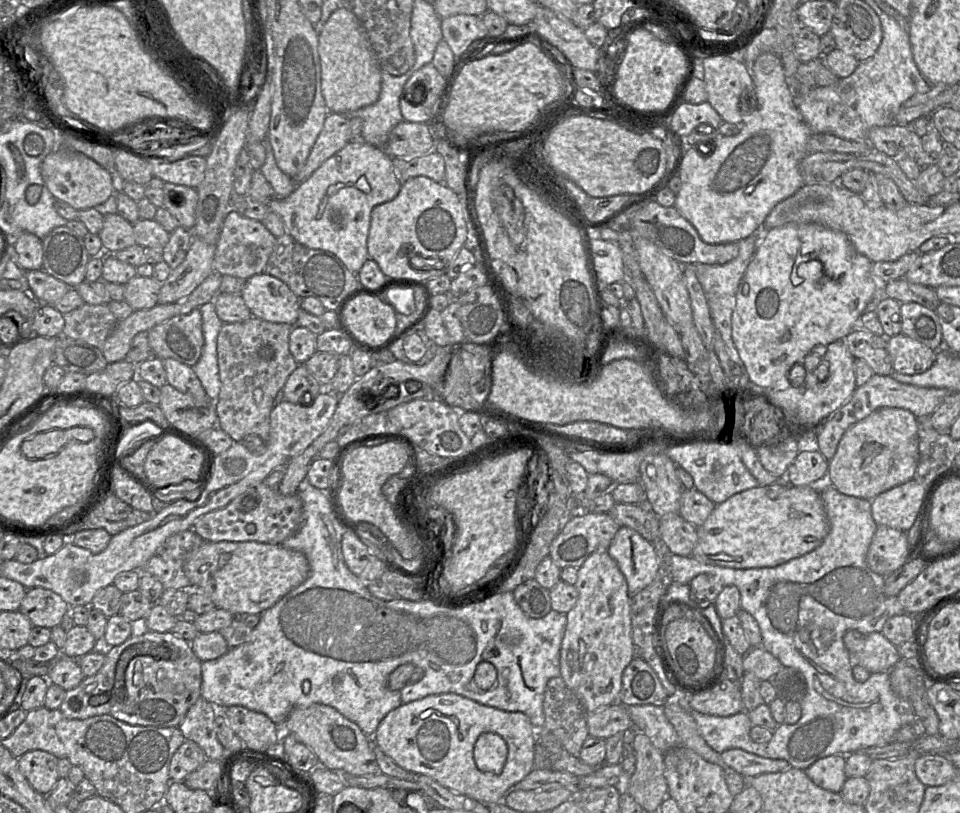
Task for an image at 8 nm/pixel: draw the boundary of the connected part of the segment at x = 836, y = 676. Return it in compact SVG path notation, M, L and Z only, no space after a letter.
M823 481L822 483L814 483L811 486L816 486L816 489L821 493L821 498L823 500L823 504L825 507L826 515L829 522L829 531L823 542L811 552L800 556L798 558L794 558L786 563L780 564L775 567L762 567L762 568L732 568L725 566L716 566L716 565L708 565L702 563L695 559L692 556L681 556L677 554L673 554L671 557L671 580L682 584L689 584L694 577L701 573L707 573L717 577L724 586L734 585L740 591L740 608L750 613L755 620L757 621L761 635L762 635L762 644L761 646L770 652L773 656L775 656L785 667L793 668L795 671L799 671L806 682L806 693L803 699L800 702L801 706L801 717L795 724L778 724L778 726L774 729L772 738L770 741L766 743L757 743L753 741L750 737L750 730L752 727L752 723L748 716L748 712L744 710L736 713L731 716L722 717L722 716L714 716L700 713L690 706L690 694L680 694L676 697L676 703L679 704L684 710L686 710L695 720L697 724L697 728L699 733L705 740L708 746L710 746L713 750L718 753L722 753L728 749L738 748L745 750L746 752L750 752L752 754L756 754L763 758L769 759L783 759L786 760L791 767L798 768L801 770L807 769L810 765L816 762L818 759L823 757L831 756L831 755L844 755L847 756L851 753L859 751L864 748L876 747L876 746L885 746L893 741L893 738L897 731L905 724L911 724L916 718L913 709L910 705L910 702L907 699L899 698L892 690L890 684L890 676L889 671L879 672L879 673L871 673L869 678L864 682L858 682L854 679L852 675L853 661L852 655L845 647L843 642L843 636L848 630L857 630L864 635L868 635L872 632L881 632L884 623L887 619L900 615L907 614L904 612L902 605L899 603L896 596L886 596L883 593L884 586L884 578L874 572L872 572L867 564L866 564L866 555L869 548L869 545L872 541L872 538L877 529L877 524L873 520L871 514L871 501L857 498L854 496L848 496L840 493L829 481Z

